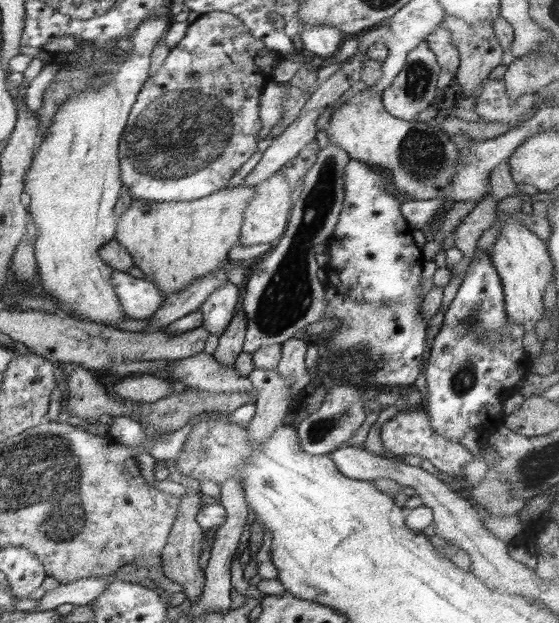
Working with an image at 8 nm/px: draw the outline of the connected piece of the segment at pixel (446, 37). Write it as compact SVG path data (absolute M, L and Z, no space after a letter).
M443 22L437 25L437 29L433 29L426 36L426 43L429 50L435 54L437 64L441 66L440 71L449 71L456 73L460 65L460 56L458 55L457 47L453 43L451 33L447 31L447 27L443 27Z

